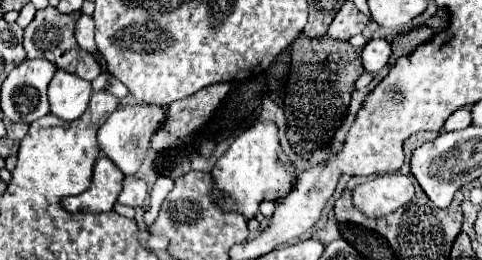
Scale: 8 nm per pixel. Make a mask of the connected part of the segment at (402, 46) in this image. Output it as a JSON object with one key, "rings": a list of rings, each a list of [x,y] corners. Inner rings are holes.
{"rings":[[[418,27],[418,29],[412,29],[410,33],[402,33],[394,39],[392,43],[392,65],[396,63],[398,57],[402,55],[410,55],[416,51],[416,47],[420,47],[420,43],[428,43],[430,39],[434,37],[434,31],[430,27]]]}

